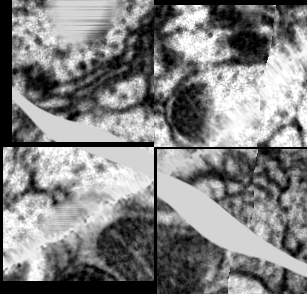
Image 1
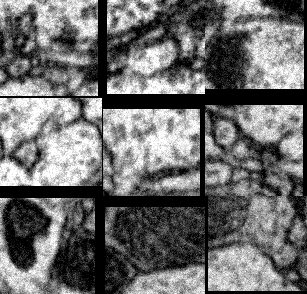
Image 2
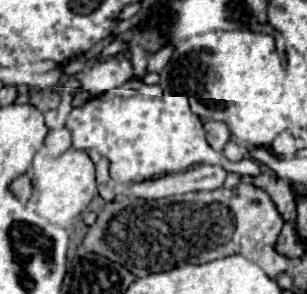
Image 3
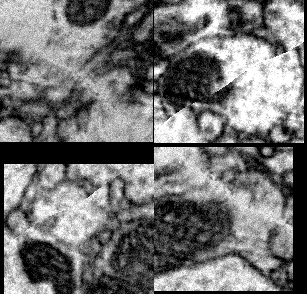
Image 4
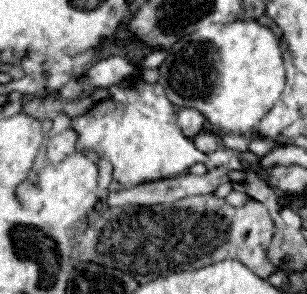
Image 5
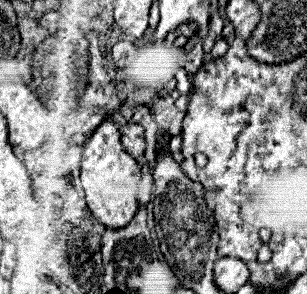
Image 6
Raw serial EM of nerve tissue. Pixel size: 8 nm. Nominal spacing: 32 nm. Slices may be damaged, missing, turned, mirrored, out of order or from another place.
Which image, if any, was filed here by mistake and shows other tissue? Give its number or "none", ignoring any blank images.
6

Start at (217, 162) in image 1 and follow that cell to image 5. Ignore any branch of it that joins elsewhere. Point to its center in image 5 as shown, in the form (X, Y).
(190, 121)

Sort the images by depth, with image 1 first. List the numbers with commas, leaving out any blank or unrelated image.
1, 2, 3, 4, 5

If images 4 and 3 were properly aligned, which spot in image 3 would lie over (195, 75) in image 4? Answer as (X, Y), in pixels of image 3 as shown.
(196, 68)

